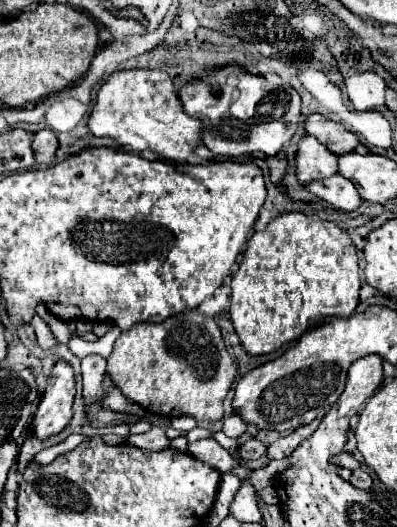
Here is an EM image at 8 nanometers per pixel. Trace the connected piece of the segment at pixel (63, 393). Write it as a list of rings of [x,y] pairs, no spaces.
[[[55,363],[39,407],[31,419],[31,433],[37,439],[49,439],[61,433],[73,417],[73,397],[75,397],[75,377],[69,363]]]

